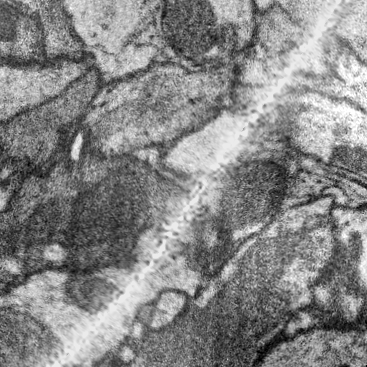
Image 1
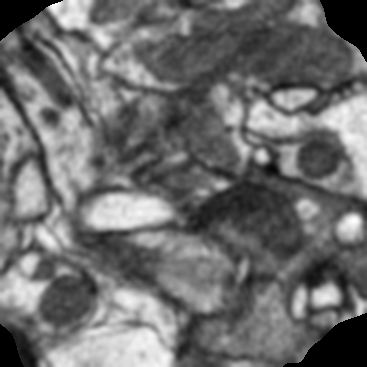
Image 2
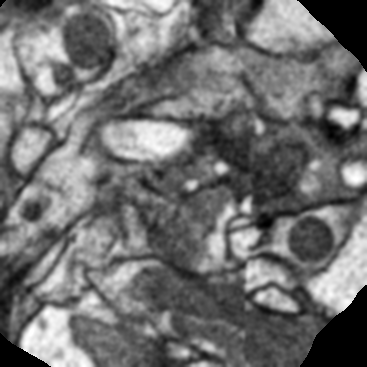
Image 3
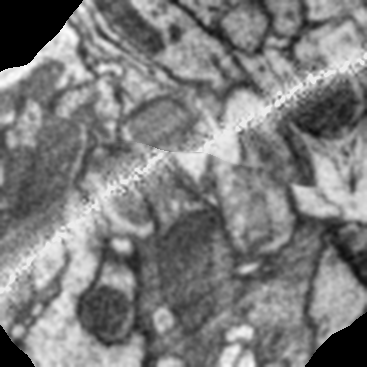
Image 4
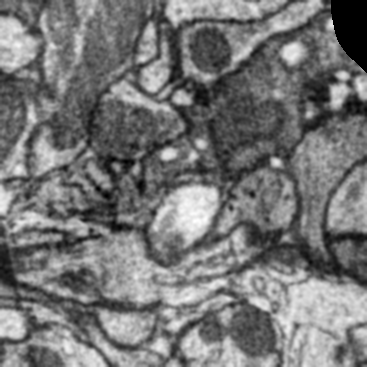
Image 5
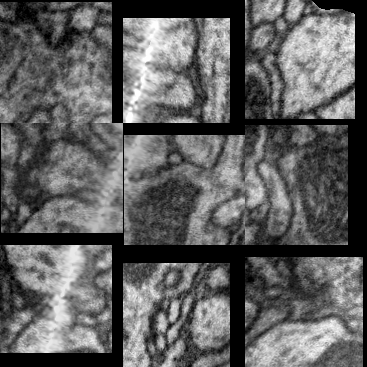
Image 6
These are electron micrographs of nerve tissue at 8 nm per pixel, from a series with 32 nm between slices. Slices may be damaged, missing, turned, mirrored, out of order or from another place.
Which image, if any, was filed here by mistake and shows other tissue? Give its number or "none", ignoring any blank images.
6

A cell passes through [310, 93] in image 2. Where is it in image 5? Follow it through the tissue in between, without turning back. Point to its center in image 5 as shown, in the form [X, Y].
[147, 48]

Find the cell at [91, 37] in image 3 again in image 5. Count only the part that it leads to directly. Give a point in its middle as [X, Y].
[244, 335]

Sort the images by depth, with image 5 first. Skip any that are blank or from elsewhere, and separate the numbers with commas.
5, 3, 2, 4, 1

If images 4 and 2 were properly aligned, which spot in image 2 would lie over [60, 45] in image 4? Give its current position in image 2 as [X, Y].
[75, 16]

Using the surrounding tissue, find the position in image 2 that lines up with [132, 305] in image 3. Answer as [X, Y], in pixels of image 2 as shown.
[150, 39]

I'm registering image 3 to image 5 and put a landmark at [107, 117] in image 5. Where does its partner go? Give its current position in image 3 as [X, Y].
[185, 257]

